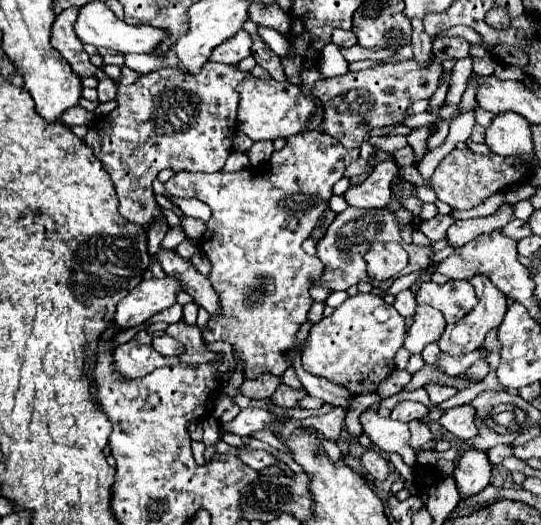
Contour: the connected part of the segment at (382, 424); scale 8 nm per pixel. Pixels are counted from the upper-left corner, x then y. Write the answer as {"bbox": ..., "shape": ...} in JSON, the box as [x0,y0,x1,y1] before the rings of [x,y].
{"bbox":[359,409,417,467],"shape":[[[365,409],[359,421],[363,425],[365,435],[369,435],[381,451],[399,453],[409,467],[415,465],[417,455],[409,443],[409,425],[405,425],[403,421],[393,421],[391,417],[381,417],[377,411],[371,409]]]}

